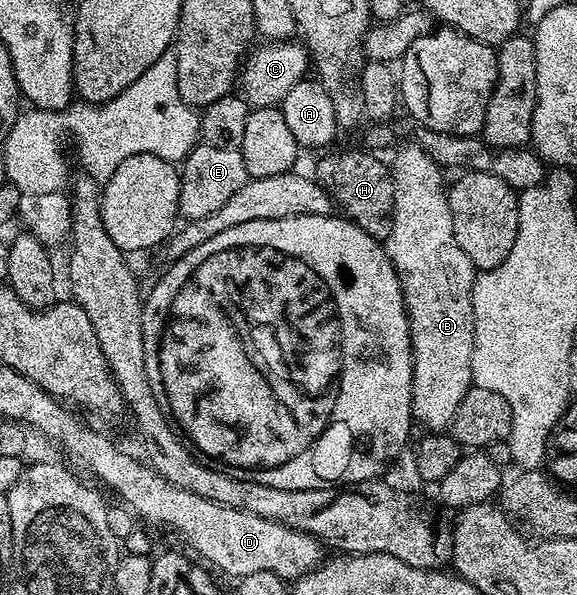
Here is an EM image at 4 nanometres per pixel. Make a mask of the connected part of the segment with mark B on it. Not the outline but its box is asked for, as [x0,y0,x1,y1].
[386,144,477,433]

